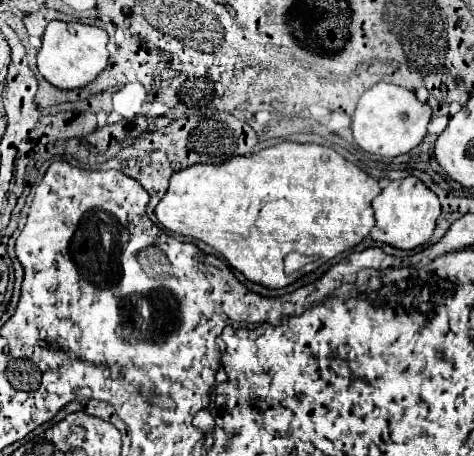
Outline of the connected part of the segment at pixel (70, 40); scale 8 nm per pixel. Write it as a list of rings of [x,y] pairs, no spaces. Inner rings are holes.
[[[52,20],[52,24],[46,26],[46,32],[42,36],[42,48],[38,50],[38,72],[56,88],[60,90],[74,90],[90,84],[108,62],[108,34],[102,28],[78,24],[78,32],[70,34],[66,22]]]

